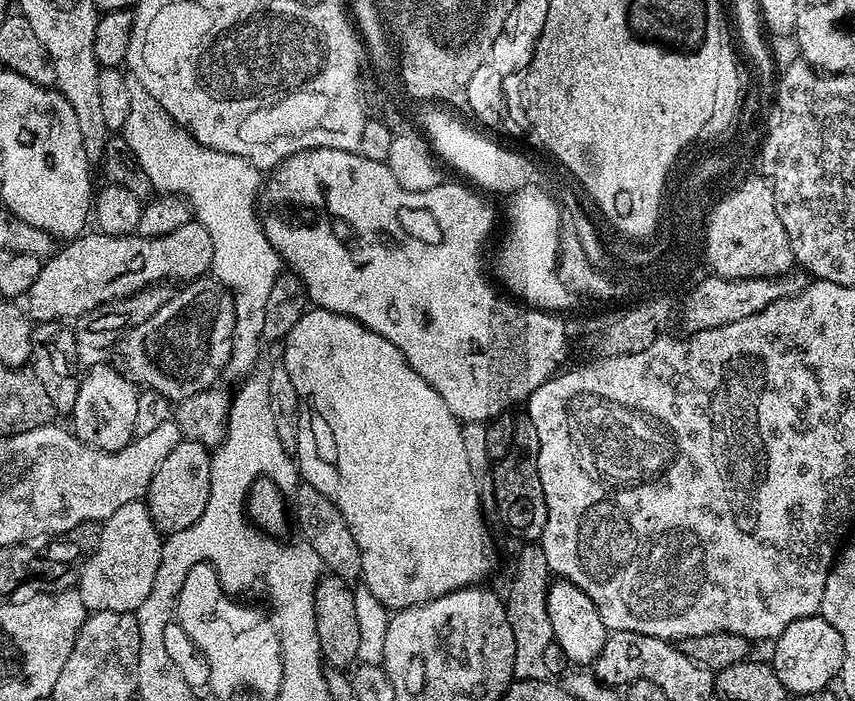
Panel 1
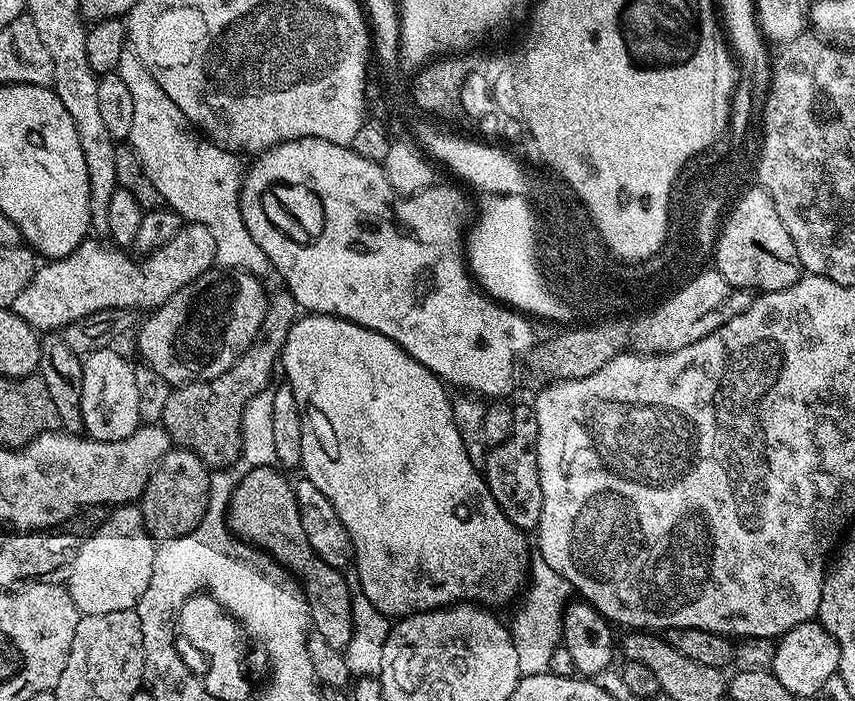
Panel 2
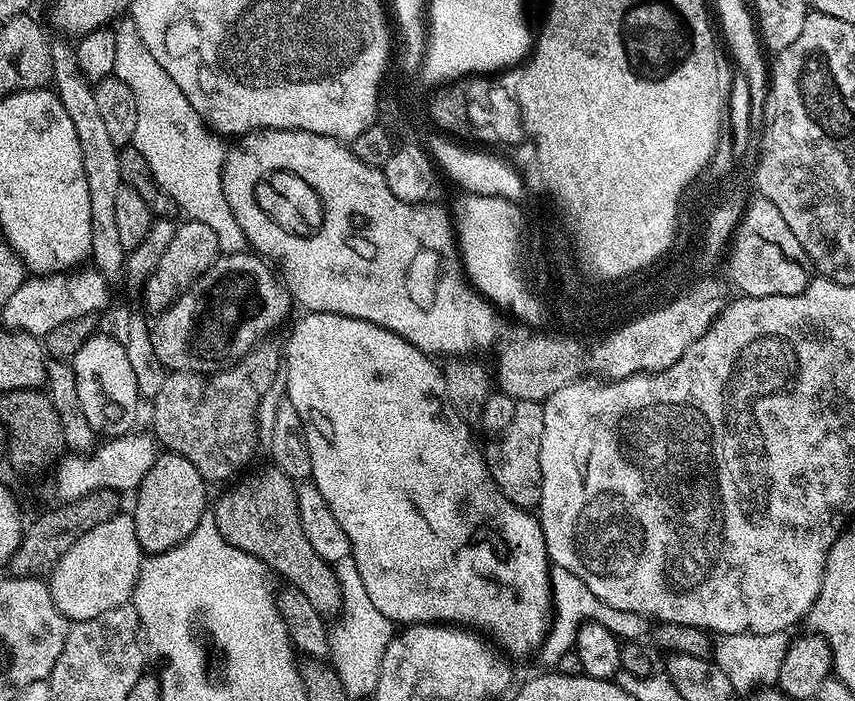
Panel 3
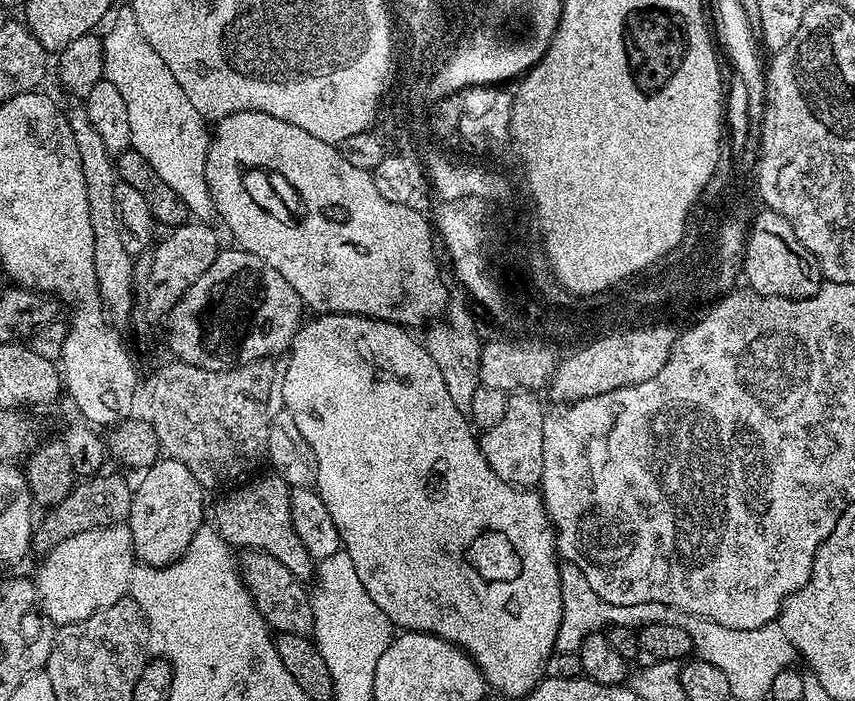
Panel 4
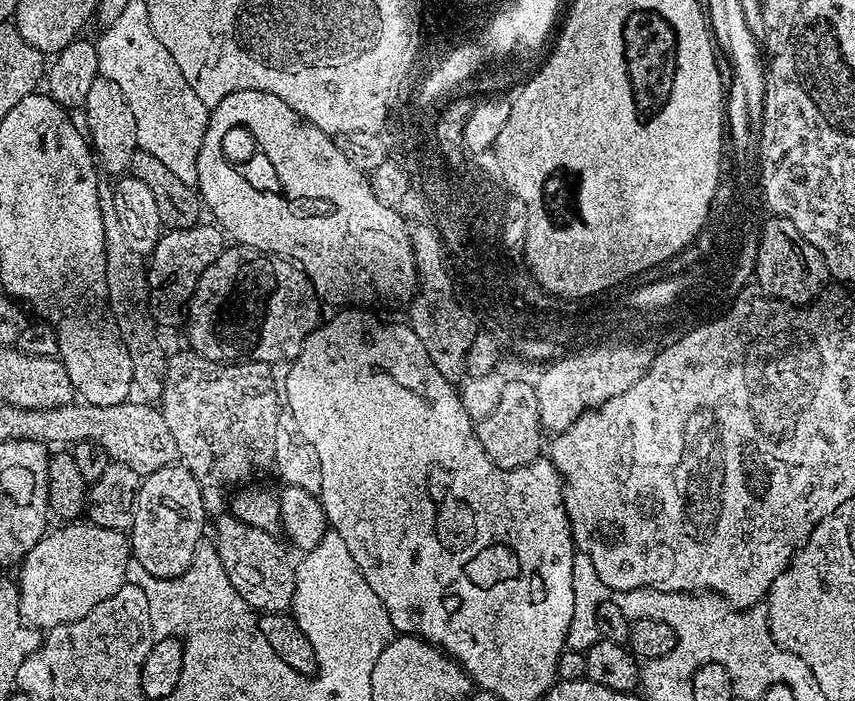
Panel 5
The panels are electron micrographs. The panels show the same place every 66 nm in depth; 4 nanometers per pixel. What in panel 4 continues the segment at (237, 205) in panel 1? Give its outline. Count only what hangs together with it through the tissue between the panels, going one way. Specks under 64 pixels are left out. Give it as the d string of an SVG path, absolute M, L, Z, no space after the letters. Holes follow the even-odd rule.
M124 10L124 13L112 24L112 29L108 33L103 33L102 43L104 45L104 79L109 80L114 86L118 86L118 94L122 94L122 102L126 102L126 114L130 122L130 134L132 135L131 147L135 148L150 166L186 202L189 213L197 221L208 222L216 216L216 207L212 201L210 190L206 186L206 158L208 157L208 146L210 143L210 128L204 117L190 106L190 98L178 86L178 78L170 74L166 62L158 58L154 46L146 42L146 38L140 33L138 22L134 18L131 10Z

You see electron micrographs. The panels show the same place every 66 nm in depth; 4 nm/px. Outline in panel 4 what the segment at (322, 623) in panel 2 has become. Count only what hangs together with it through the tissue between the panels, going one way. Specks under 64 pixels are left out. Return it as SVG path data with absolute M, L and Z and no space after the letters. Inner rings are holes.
M267 475L254 480L249 479L244 482L246 484L237 485L238 488L233 487L230 490L233 490L232 492L217 502L214 508L215 529L231 547L242 546L244 550L264 552L281 562L298 579L309 579L316 564L298 538L293 519L290 518L291 487L280 476Z

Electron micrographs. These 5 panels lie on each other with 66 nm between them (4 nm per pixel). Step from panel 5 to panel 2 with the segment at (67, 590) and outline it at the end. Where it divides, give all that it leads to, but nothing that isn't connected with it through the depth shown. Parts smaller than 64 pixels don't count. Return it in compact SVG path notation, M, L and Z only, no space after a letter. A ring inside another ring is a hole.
M135 503L113 507L108 519L81 544L84 545L77 550L66 579L74 606L85 616L135 608L142 594L146 594L146 586L150 586L158 547L146 530L139 507Z

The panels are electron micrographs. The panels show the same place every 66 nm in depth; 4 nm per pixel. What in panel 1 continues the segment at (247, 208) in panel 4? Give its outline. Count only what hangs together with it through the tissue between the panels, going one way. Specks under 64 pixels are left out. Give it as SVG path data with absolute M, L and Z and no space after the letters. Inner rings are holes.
M311 148L305 152L294 154L290 158L286 158L281 164L276 165L274 171L271 173L272 180L265 179L260 189L258 197L258 211L260 214L260 224L264 228L266 238L270 238L270 246L274 246L274 250L280 256L281 261L291 270L295 276L300 276L302 282L308 291L309 301L317 308L325 308L331 312L337 312L343 316L348 316L351 320L356 320L362 326L366 326L370 330L374 330L374 334L382 334L382 338L386 338L394 346L398 346L398 350L406 358L406 362L410 362L410 366L414 366L414 370L418 370L418 374L422 374L422 378L426 378L426 382L430 382L430 386L434 386L434 390L438 390L438 394L442 394L442 402L446 402L446 406L450 410L450 414L454 414L457 420L467 422L470 424L484 424L487 421L493 420L496 416L505 415L509 411L508 407L511 404L527 401L530 394L534 394L534 390L538 390L538 386L542 386L542 382L546 382L549 376L557 375L560 363L568 356L568 328L563 324L559 315L550 313L548 311L540 311L537 308L525 306L523 303L517 302L515 299L509 298L507 295L496 293L498 291L497 285L487 280L484 277L484 260L480 255L484 252L484 243L488 240L488 235L492 232L492 208L488 204L484 204L484 200L471 187L463 188L460 184L448 184L442 182L438 186L434 186L430 190L422 190L415 192L414 190L406 190L398 182L398 178L394 178L394 174L385 162L374 162L370 158L361 156L359 151L347 152L346 150L334 150L333 148Z

